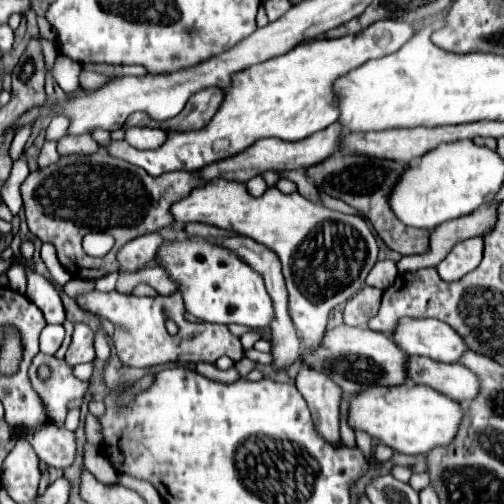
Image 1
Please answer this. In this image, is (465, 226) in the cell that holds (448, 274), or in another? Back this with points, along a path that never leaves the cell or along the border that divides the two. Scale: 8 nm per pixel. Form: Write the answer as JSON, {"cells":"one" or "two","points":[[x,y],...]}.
{"cells":"two","points":[[435,268],[442,259],[446,258],[446,255],[453,249],[455,244],[472,237],[481,236]]}

